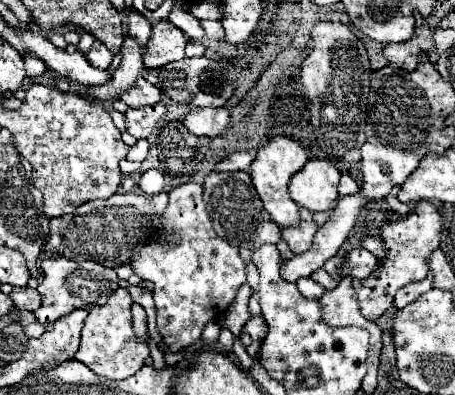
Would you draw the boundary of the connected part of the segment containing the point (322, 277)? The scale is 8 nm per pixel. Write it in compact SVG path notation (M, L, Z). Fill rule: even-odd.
M317 269L313 275L311 275L313 281L317 281L319 285L323 285L325 289L335 289L337 287L337 281L325 271L325 269Z

